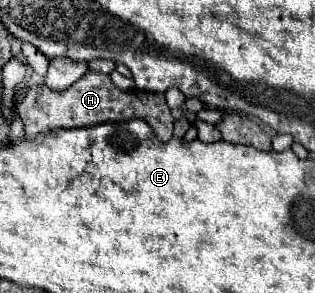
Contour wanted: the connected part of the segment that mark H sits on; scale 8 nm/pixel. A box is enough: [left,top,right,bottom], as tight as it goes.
[16,72,172,142]

